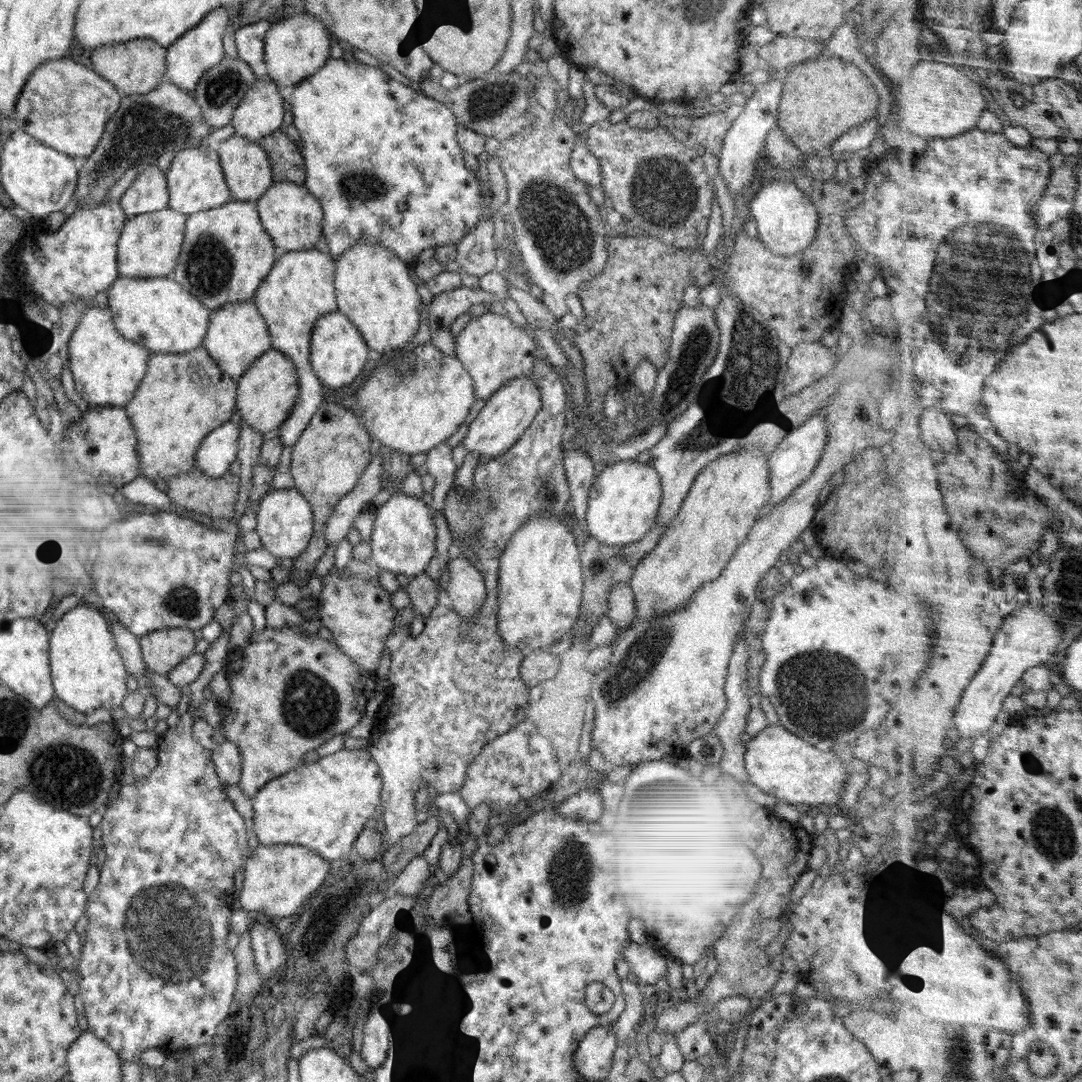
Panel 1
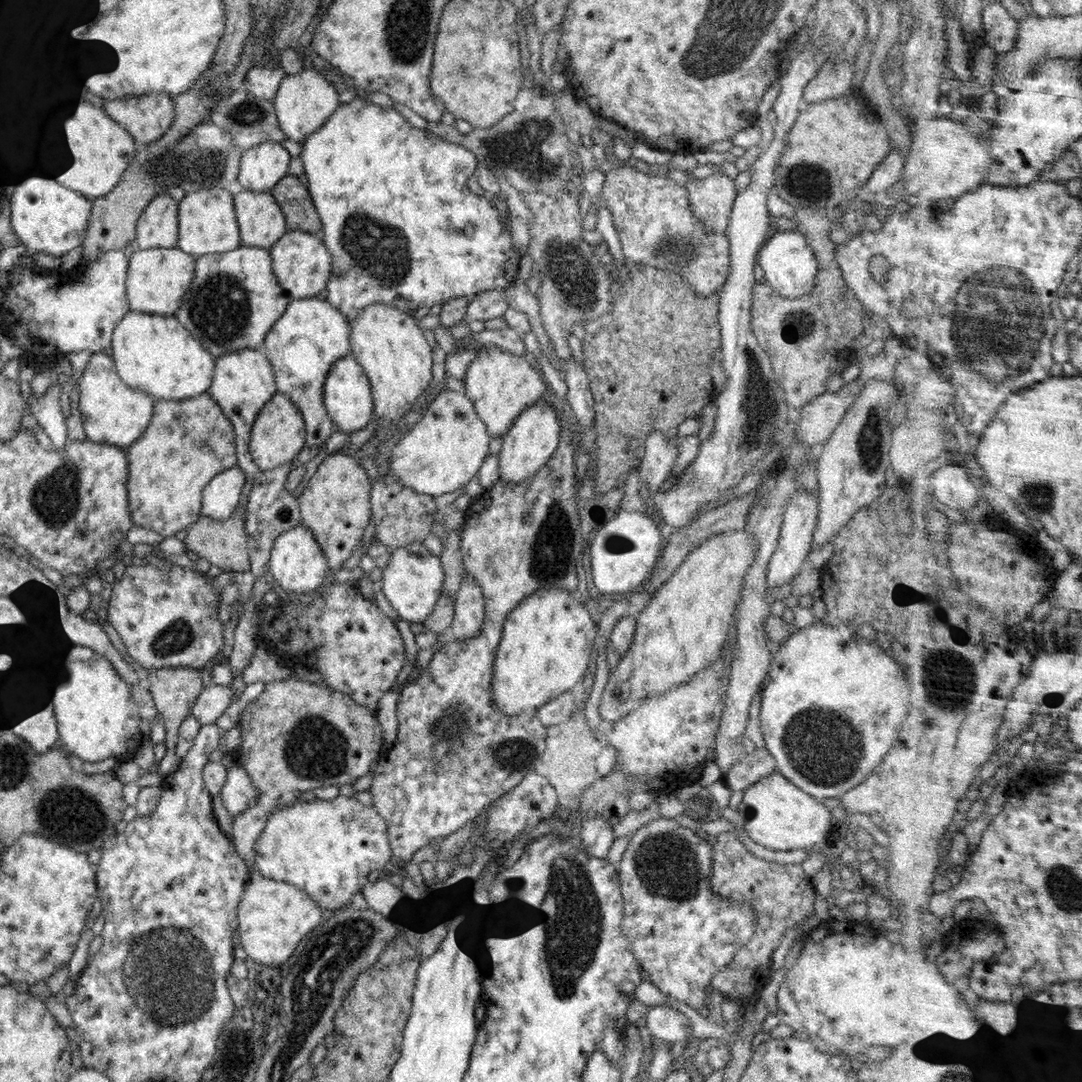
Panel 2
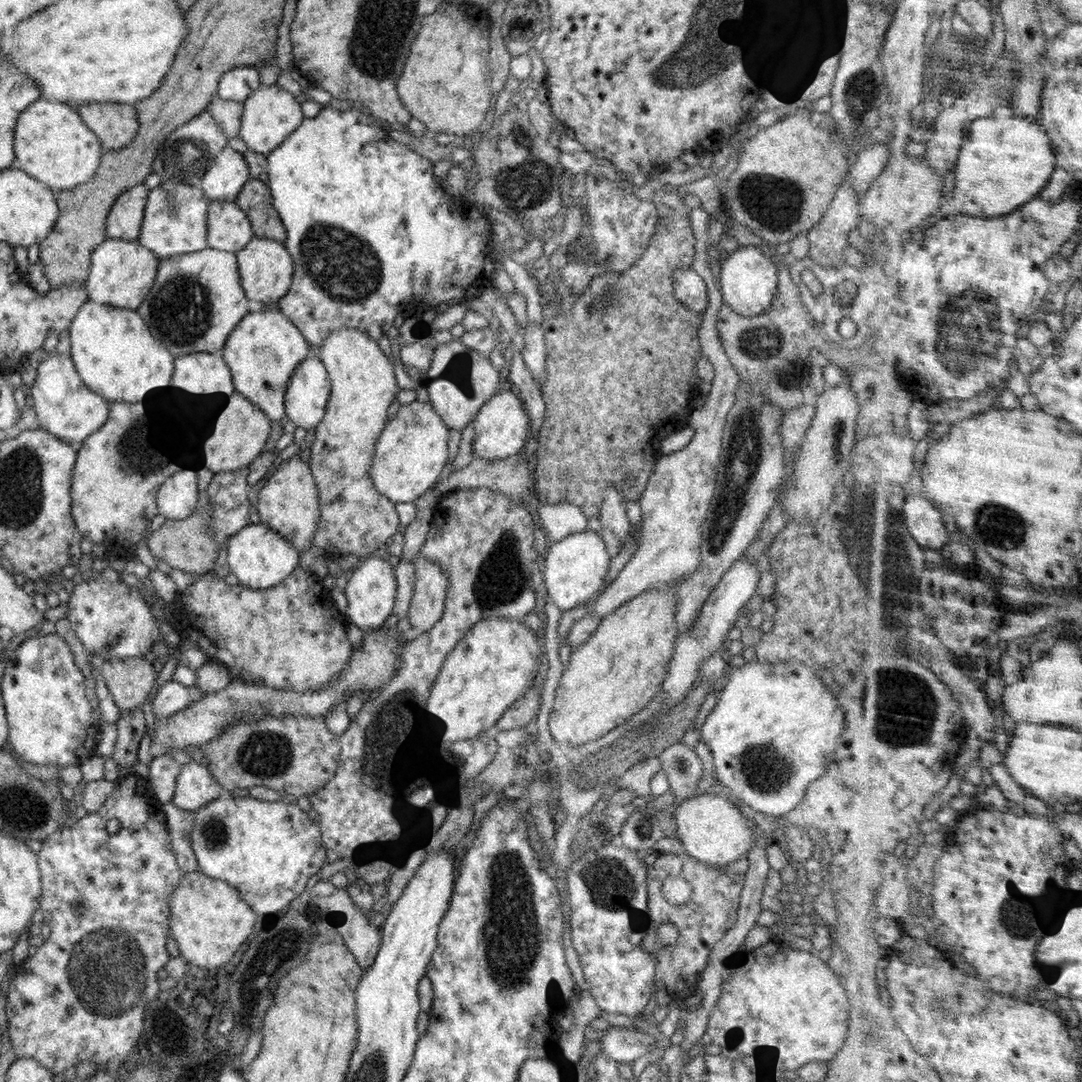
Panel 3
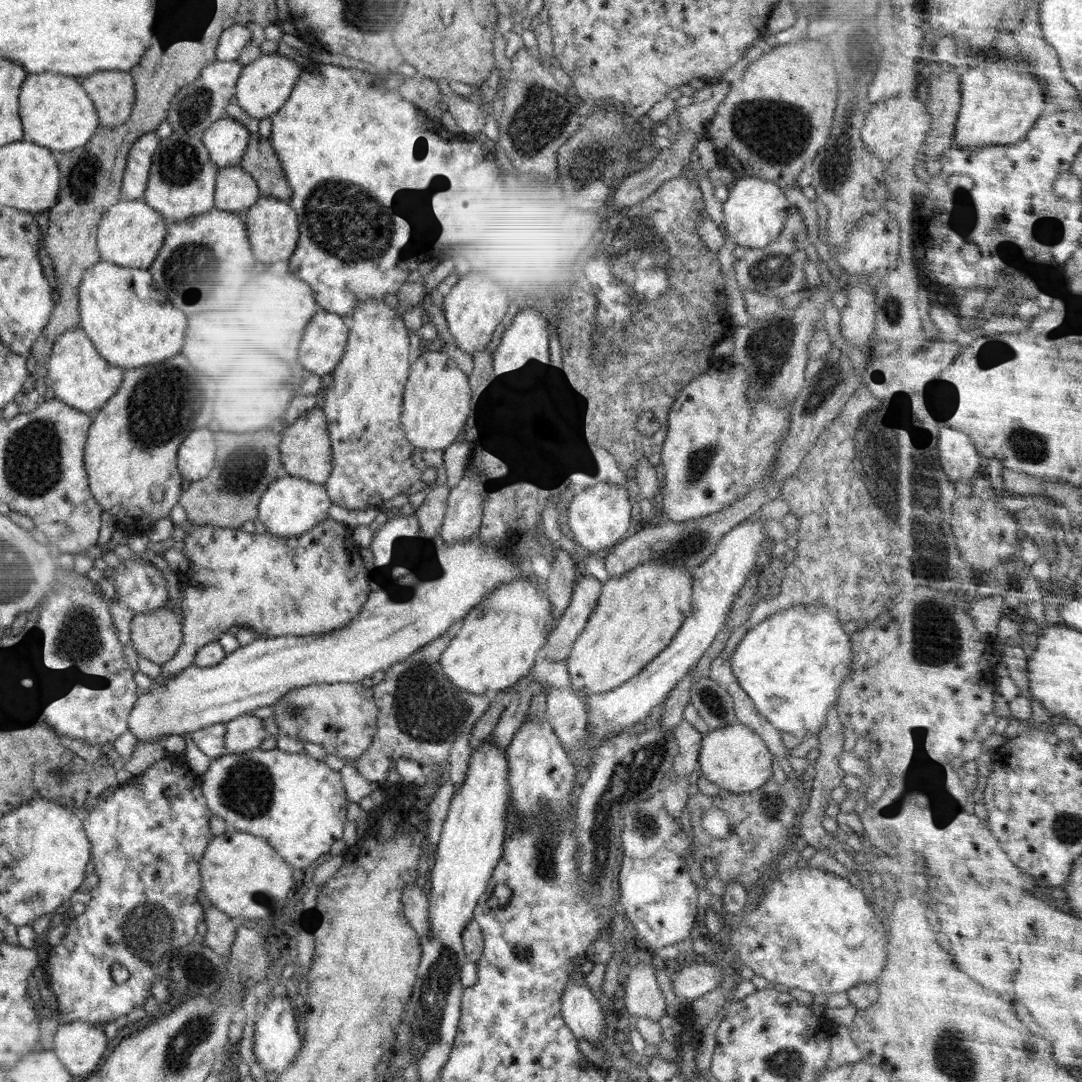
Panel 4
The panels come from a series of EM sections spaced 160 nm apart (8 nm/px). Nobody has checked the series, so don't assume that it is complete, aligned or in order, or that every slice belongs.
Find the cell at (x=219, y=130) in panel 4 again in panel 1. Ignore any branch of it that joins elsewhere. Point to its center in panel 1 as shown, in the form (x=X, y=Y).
(x=261, y=113)

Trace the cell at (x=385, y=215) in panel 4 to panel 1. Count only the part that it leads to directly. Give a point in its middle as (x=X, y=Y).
(x=385, y=162)

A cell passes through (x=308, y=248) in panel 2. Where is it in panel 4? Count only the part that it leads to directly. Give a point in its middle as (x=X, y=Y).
(x=272, y=226)

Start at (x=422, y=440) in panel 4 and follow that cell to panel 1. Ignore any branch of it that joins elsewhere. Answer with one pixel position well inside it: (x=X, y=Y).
(x=419, y=397)

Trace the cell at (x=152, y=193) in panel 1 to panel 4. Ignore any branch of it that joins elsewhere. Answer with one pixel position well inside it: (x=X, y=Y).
(x=135, y=179)

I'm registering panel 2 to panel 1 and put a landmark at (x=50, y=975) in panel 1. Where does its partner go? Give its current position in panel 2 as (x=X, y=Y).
(x=55, y=1014)

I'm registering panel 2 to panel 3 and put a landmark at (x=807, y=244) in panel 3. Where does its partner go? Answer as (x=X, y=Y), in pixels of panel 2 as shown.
(x=836, y=223)

